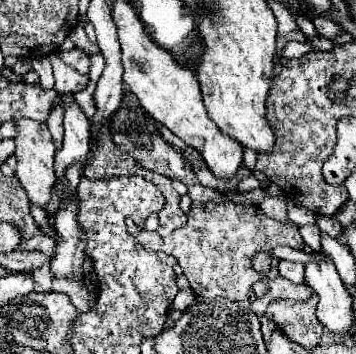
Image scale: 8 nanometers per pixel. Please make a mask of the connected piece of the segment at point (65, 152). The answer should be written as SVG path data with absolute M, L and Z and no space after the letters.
M63 93L61 107L65 109L65 113L63 113L65 139L63 139L63 147L55 155L55 175L57 175L57 179L63 179L65 169L69 165L83 161L87 157L89 137L91 137L89 119L81 111L81 107L75 103L71 93Z

